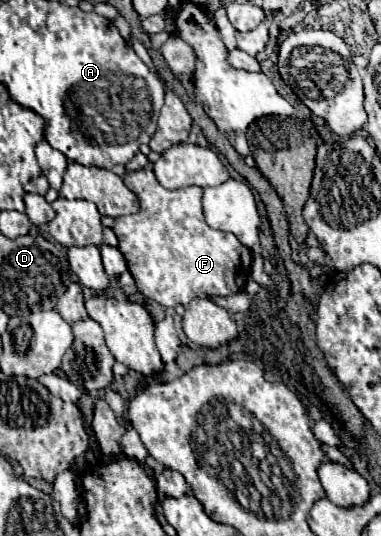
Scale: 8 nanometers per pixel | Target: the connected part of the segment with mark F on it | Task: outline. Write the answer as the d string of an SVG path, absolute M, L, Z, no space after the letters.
M142 168L136 172L126 172L124 184L138 196L140 200L140 212L132 216L120 216L116 218L114 232L118 236L118 250L124 254L128 262L128 270L132 272L138 290L162 304L162 306L186 306L192 298L216 298L216 296L232 296L238 294L248 276L252 266L252 252L234 236L226 234L222 230L214 230L206 224L204 212L202 212L202 188L188 186L178 190L166 190L156 180L152 168Z

